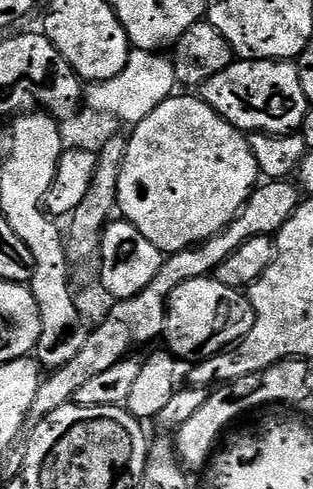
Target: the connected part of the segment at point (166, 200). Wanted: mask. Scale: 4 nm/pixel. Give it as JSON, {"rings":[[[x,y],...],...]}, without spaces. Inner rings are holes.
{"rings":[[[200,96],[168,97],[132,129],[119,175],[116,208],[162,254],[192,249],[224,229],[258,188],[259,174],[248,136],[224,121]]]}

